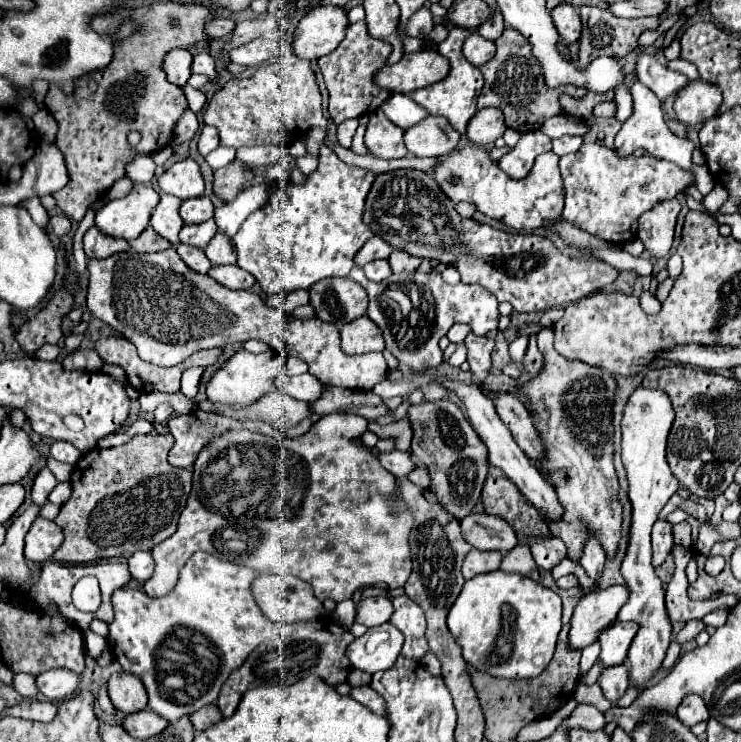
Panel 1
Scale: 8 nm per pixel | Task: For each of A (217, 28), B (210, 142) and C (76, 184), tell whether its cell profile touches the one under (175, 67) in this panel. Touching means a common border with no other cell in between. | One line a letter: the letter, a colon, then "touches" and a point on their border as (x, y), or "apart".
A: apart
B: apart
C: touches (165, 72)

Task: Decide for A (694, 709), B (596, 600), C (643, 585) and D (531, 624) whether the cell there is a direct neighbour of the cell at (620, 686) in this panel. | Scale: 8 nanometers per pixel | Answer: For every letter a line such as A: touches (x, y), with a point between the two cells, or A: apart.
A: apart
B: apart
C: touches (627, 673)
D: apart

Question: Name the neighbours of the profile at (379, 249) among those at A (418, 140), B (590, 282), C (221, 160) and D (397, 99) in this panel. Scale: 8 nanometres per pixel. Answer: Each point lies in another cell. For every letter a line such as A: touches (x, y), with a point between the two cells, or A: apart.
A: apart
B: touches (385, 241)
C: apart
D: apart

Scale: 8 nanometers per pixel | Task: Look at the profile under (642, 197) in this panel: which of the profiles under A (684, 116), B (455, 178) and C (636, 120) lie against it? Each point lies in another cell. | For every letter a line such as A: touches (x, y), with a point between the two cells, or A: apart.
A: apart
B: touches (561, 185)
C: touches (674, 164)

